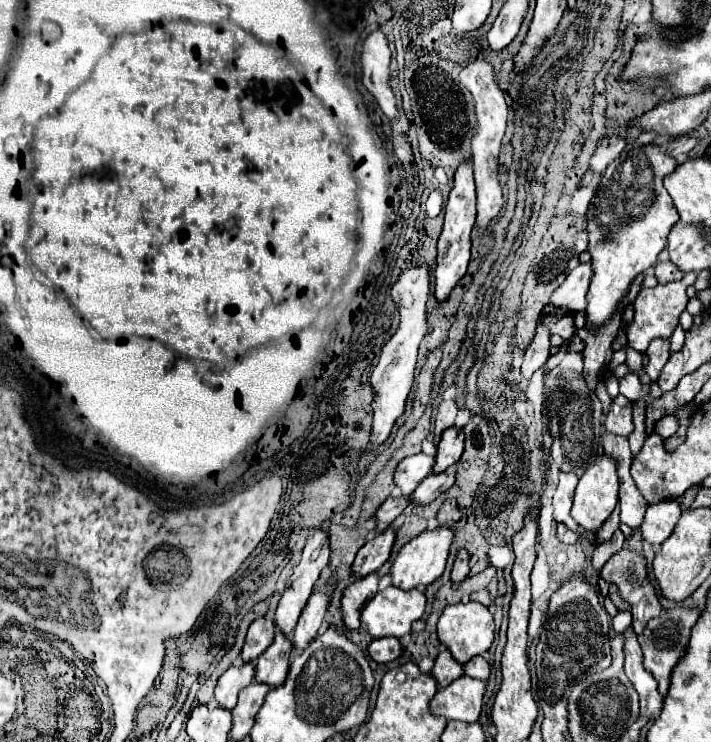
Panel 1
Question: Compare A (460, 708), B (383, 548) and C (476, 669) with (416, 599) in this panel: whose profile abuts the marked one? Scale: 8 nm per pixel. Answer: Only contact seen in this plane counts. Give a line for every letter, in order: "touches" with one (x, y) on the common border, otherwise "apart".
A: apart
B: apart
C: apart

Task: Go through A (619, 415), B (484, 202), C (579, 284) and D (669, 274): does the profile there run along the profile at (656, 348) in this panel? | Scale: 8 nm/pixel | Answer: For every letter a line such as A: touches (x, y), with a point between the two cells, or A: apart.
A: apart
B: apart
C: apart
D: apart

